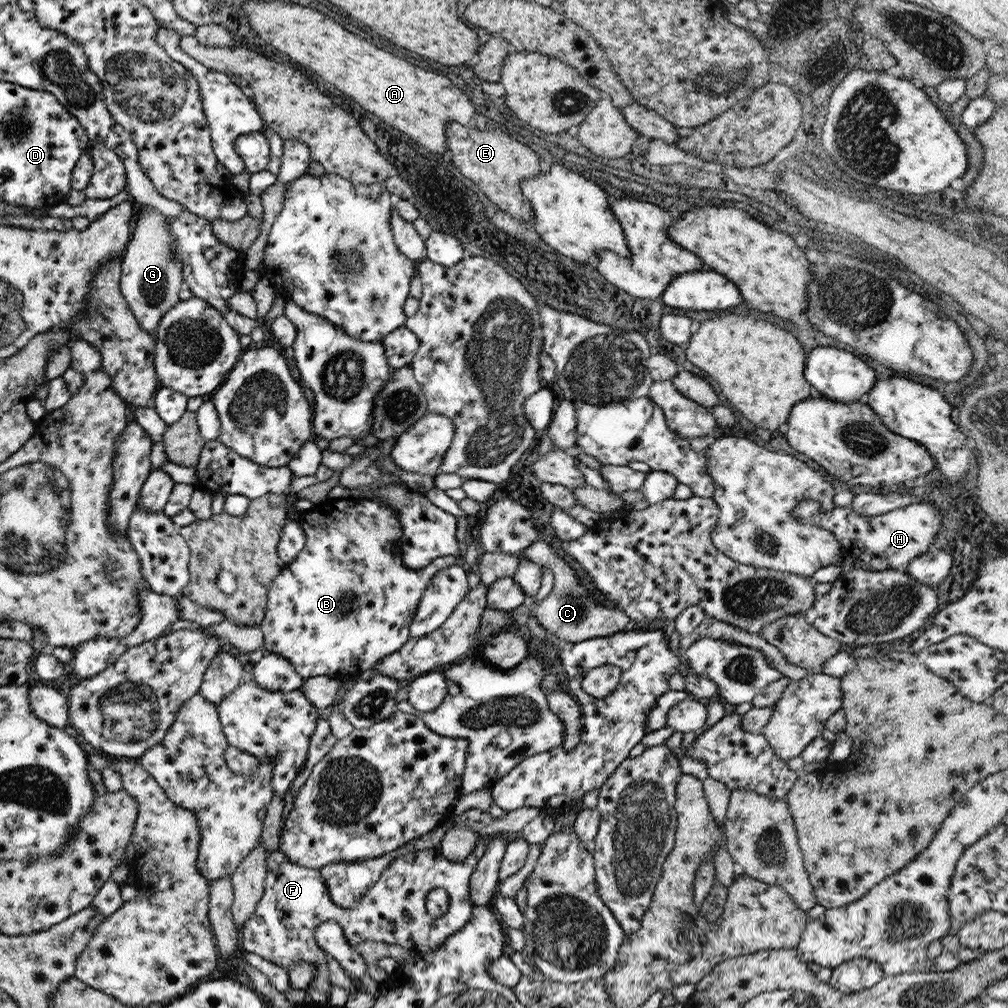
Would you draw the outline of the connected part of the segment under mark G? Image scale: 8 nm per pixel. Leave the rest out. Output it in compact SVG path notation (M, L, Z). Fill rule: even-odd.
M137 204L136 207L139 218L122 256L119 288L127 306L137 319L137 324L151 333L155 332L163 314L180 301L177 294L185 282L182 264L172 257L172 248L176 242L165 224L165 217L153 210L152 206Z

